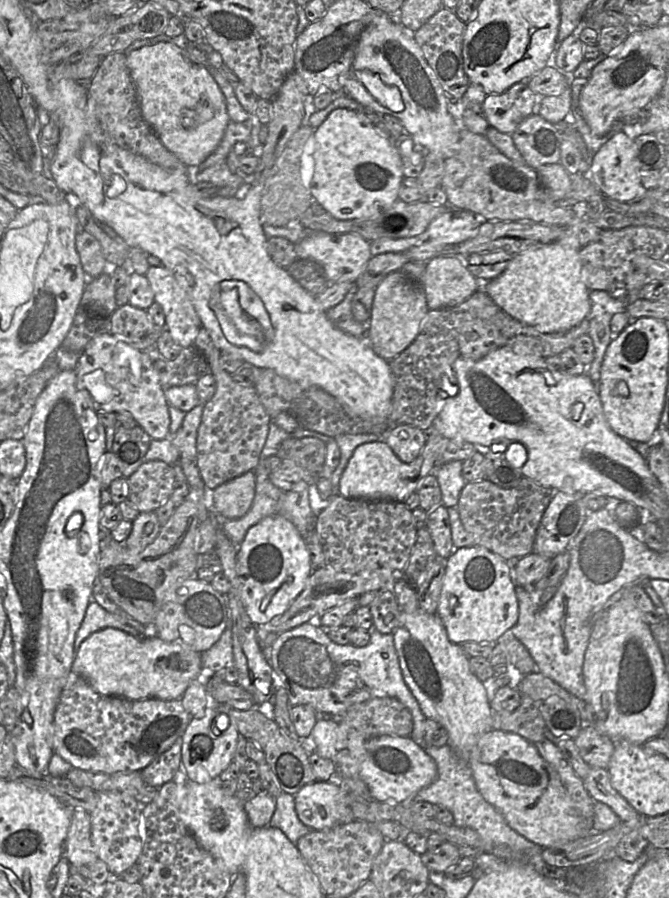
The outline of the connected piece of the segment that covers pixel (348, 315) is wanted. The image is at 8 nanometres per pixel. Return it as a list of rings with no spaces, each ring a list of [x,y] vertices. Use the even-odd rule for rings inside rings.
[[[353,284],[352,288],[346,294],[344,300],[338,305],[330,308],[326,314],[332,324],[343,332],[354,337],[360,338],[362,341],[368,341],[364,334],[370,328],[370,320],[365,323],[356,321],[352,313],[352,300],[355,297],[359,287]]]

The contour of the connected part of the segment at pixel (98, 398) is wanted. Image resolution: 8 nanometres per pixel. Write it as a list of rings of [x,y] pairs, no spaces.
[[[112,333],[94,337],[80,353],[75,369],[78,399],[96,412],[129,412],[152,439],[171,436],[169,405],[154,368],[156,357],[156,350],[139,350]]]

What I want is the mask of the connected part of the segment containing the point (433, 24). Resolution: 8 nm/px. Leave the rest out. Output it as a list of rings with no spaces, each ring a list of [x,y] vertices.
[[[446,7],[436,12],[414,35],[423,55],[435,72],[449,103],[456,103],[467,91],[470,80],[463,65],[463,39],[466,23],[461,21],[453,10]]]

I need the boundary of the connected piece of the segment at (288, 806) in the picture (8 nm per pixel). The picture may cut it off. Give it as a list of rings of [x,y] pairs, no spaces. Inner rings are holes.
[[[282,792],[276,800],[275,812],[269,825],[280,829],[296,846],[301,837],[312,831],[298,818],[294,795],[285,792]]]

